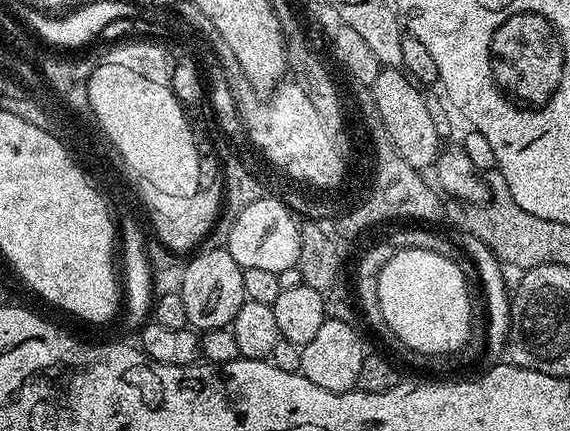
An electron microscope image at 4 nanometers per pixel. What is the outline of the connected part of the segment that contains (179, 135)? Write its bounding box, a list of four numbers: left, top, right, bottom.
[90,63,202,198]

